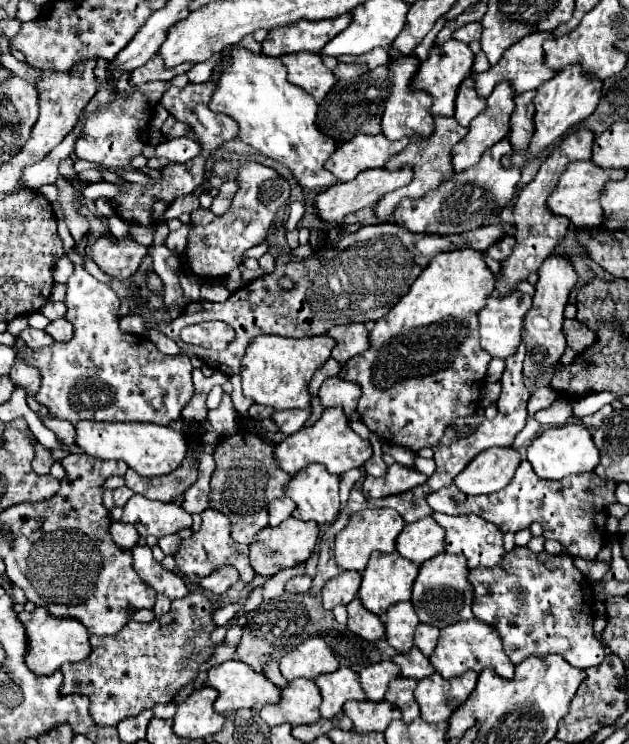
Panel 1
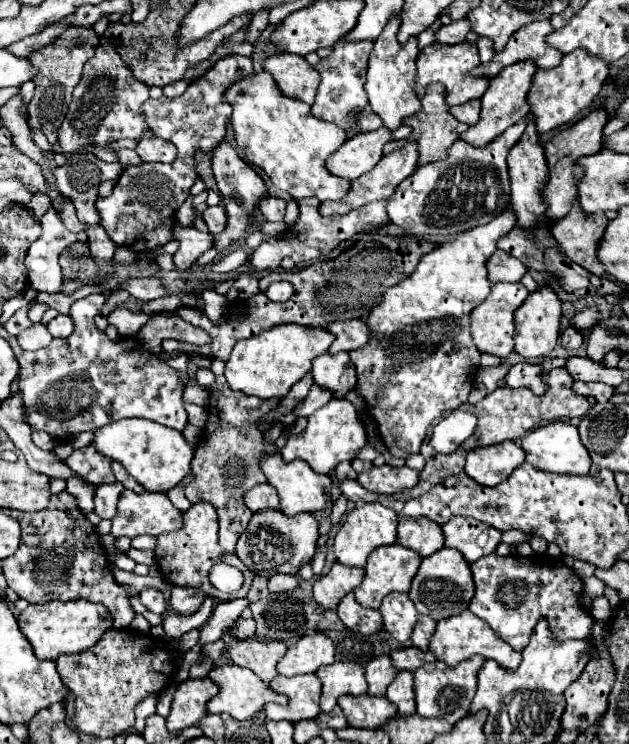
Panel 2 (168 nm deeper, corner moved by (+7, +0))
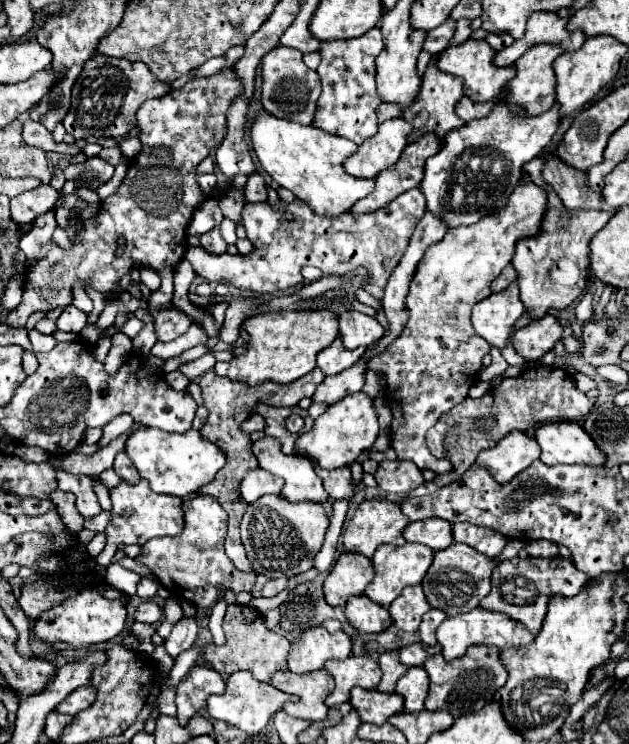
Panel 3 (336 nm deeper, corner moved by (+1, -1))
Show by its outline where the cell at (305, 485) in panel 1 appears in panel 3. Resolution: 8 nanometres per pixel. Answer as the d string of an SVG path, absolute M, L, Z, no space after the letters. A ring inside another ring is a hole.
M263 436L253 442L253 454L259 460L259 466L271 474L283 476L285 486L281 496L289 502L325 502L327 494L323 490L323 482L317 476L313 464L305 456L289 456L283 454L277 438Z

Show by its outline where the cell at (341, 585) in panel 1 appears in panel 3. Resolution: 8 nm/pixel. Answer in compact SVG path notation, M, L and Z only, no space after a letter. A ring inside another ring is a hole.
M339 554L333 570L325 578L325 600L329 606L345 606L349 596L361 596L373 580L373 562L361 554Z

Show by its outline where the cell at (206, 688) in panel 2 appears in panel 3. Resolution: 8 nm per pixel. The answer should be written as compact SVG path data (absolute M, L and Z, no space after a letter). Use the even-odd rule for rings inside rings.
M195 666L177 686L177 720L181 726L189 722L189 718L205 708L205 702L211 694L223 694L225 682L223 678L209 666Z

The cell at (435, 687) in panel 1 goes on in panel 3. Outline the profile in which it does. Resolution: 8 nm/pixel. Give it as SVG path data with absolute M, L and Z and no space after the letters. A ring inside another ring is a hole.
M469 646L467 654L455 660L445 660L443 654L435 654L425 662L425 670L431 678L429 696L425 698L427 710L449 710L455 718L465 712L481 710L487 702L493 700L493 694L507 682L507 670L501 662L501 652L493 646Z

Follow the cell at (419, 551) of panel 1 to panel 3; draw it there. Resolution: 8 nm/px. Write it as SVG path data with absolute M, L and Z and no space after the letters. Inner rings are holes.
M439 518L433 520L421 520L421 522L411 522L405 532L403 532L407 542L417 542L425 544L433 550L443 550L453 544L451 536L451 524Z

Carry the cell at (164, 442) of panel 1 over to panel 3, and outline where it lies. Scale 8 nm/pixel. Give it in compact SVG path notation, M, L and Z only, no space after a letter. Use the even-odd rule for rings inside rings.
M141 428L127 440L125 450L137 466L141 478L149 482L151 490L173 494L179 498L197 492L201 486L211 482L215 474L225 466L225 454L221 454L221 450L209 440L201 438L197 430L189 430L185 434L169 434L163 430Z

